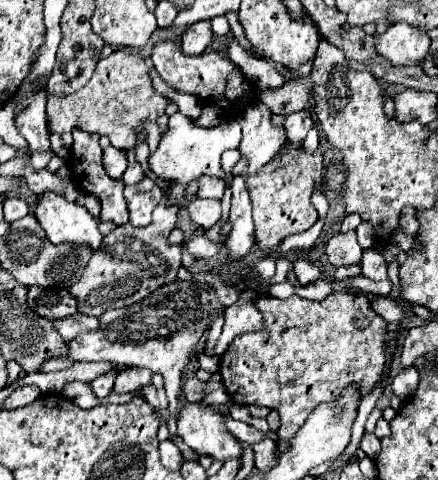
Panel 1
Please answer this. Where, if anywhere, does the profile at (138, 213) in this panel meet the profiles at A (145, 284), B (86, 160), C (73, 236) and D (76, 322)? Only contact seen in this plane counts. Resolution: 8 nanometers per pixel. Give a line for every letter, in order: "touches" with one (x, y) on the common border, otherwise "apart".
A: touches (151, 218)
B: touches (126, 204)
C: apart
D: apart

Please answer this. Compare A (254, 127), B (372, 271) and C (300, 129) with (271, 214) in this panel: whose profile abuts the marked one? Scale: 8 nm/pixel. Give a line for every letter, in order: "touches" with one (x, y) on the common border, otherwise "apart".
A: touches (268, 161)
B: apart
C: touches (294, 142)

